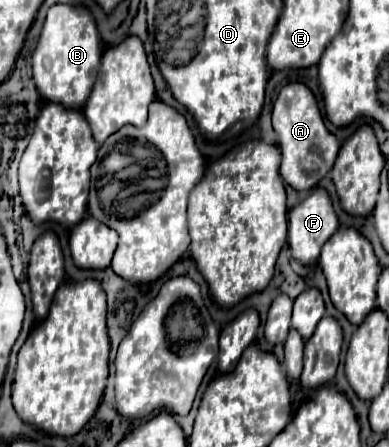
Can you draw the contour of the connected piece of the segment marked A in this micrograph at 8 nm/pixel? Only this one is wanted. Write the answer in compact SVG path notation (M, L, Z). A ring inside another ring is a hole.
M290 83L290 85L282 87L282 91L276 99L274 111L272 111L272 125L274 125L274 131L278 135L278 147L284 153L282 165L280 165L282 179L296 191L314 189L326 177L326 173L332 169L336 153L340 149L340 143L334 135L330 135L326 131L324 119L318 111L318 103L316 103L312 91L302 83ZM310 153L318 153L322 159L320 169L316 169L316 171L304 171L302 169L304 159L308 159Z

